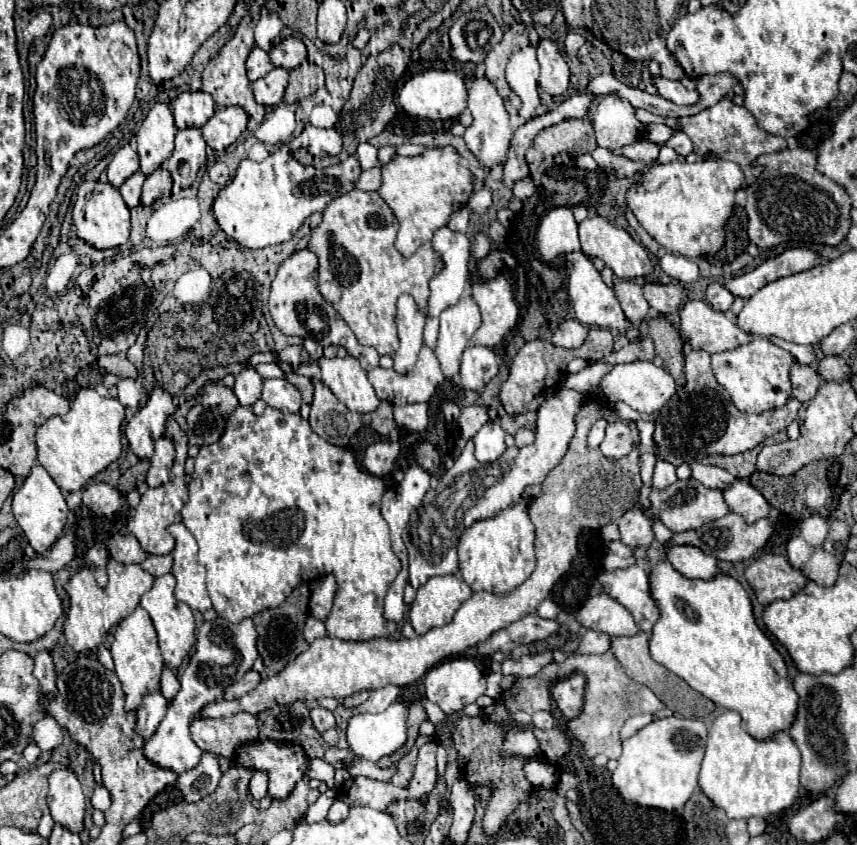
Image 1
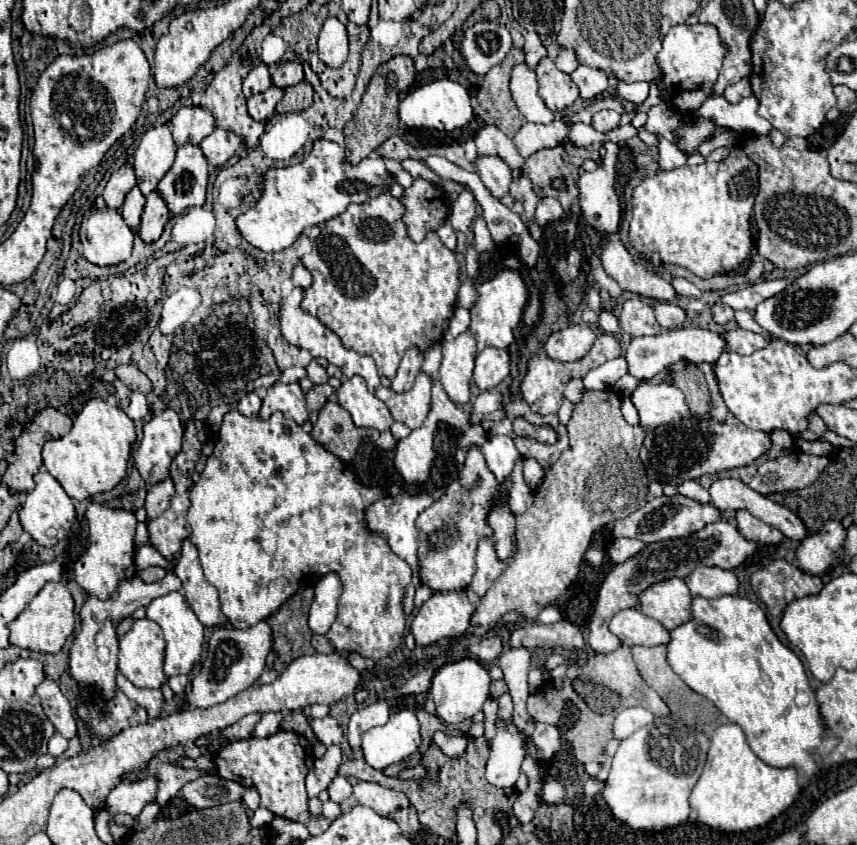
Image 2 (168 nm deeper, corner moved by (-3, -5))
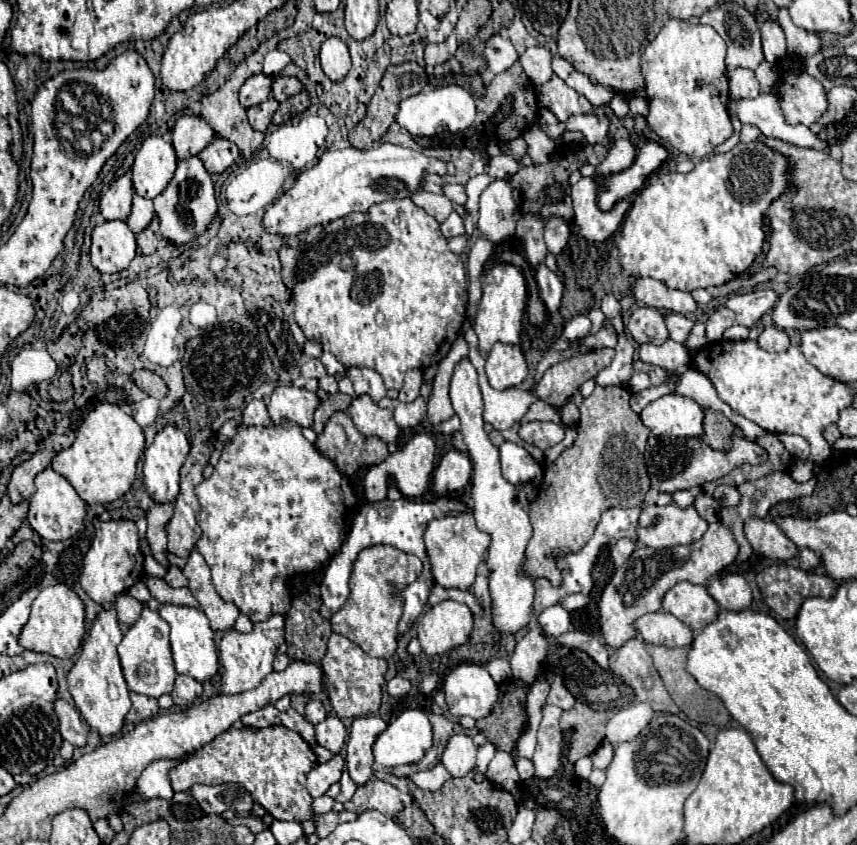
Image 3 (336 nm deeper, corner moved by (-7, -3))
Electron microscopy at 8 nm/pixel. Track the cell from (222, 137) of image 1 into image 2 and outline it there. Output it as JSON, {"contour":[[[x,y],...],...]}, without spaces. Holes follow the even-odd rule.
{"contour":[[[215,128],[199,146],[209,162],[213,162],[215,166],[223,166],[231,156],[235,156],[237,148],[241,146],[241,138],[231,130]]]}

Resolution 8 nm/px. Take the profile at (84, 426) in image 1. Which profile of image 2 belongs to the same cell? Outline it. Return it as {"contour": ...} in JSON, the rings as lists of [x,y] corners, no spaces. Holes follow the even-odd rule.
{"contour":[[[91,398],[73,420],[73,428],[67,436],[47,440],[43,446],[43,466],[71,498],[85,500],[115,488],[125,478],[127,458],[133,442],[133,420],[121,408],[109,406],[101,398]]]}

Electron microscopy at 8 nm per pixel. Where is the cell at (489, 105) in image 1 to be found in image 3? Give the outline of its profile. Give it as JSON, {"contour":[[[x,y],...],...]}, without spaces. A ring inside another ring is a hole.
{"contour":[[[507,180],[491,182],[479,200],[479,234],[491,244],[501,244],[515,234],[515,224],[519,220],[517,204],[511,194]]]}

